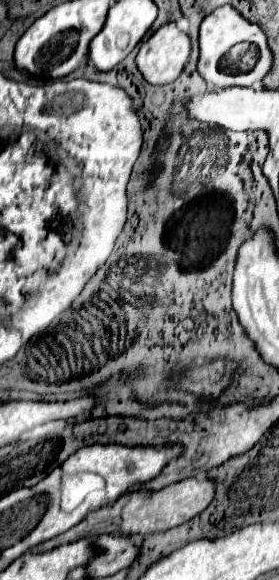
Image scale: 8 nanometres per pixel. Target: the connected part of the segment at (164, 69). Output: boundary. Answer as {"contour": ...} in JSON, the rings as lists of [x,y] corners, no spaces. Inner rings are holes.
{"contour":[[[174,22],[158,28],[138,50],[136,66],[150,84],[174,82],[190,56],[190,38]]]}

